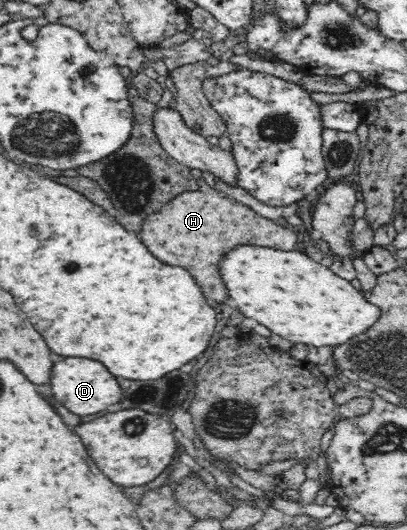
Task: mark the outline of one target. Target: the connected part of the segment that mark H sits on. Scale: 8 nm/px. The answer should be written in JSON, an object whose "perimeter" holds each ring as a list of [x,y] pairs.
{"perimeter":[[[216,188],[208,192],[184,191],[168,201],[158,213],[144,219],[138,232],[148,251],[168,265],[178,265],[188,269],[208,299],[224,303],[228,291],[224,291],[222,277],[218,273],[220,257],[236,245],[250,245],[278,248],[281,251],[295,251],[300,248],[296,234],[285,229],[279,222],[270,221],[256,211],[250,211],[228,198]]]}

